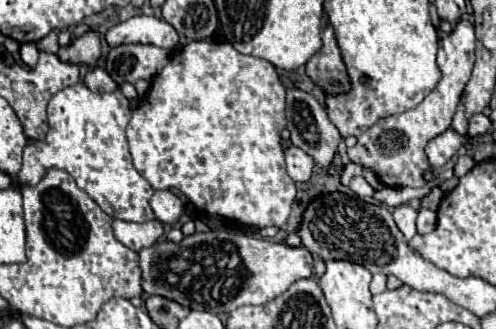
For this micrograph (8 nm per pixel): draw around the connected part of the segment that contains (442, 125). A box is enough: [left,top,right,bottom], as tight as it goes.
[348,19,476,187]

